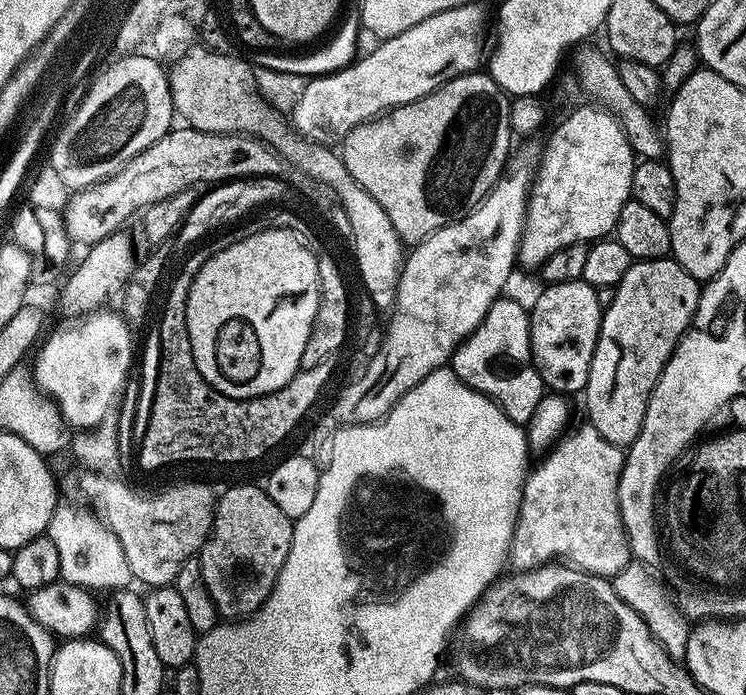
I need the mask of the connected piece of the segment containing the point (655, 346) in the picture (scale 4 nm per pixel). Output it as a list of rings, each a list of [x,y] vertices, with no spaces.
[[[665,258],[634,262],[628,267],[615,289],[614,302],[603,309],[600,318],[600,333],[594,350],[594,358],[590,362],[588,385],[584,387],[582,399],[588,407],[587,423],[592,424],[598,430],[598,434],[606,438],[606,442],[627,449],[642,430],[650,394],[666,362],[672,357],[672,351],[680,343],[685,332],[692,327],[692,319],[700,301],[702,288],[681,264],[677,264],[671,258]]]

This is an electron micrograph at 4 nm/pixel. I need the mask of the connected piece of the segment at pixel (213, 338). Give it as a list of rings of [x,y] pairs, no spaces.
[[[268,228],[265,232],[244,236],[241,240],[226,245],[221,252],[215,253],[213,251],[209,255],[208,261],[198,270],[192,283],[186,306],[186,322],[190,330],[190,346],[194,354],[194,362],[198,362],[198,370],[210,386],[214,386],[222,394],[235,400],[249,400],[255,396],[265,396],[271,392],[277,392],[279,388],[286,386],[296,377],[297,372],[301,369],[302,354],[306,350],[306,344],[312,334],[312,327],[320,305],[320,279],[318,278],[316,262],[316,255],[308,244],[299,235],[296,237],[288,228]]]

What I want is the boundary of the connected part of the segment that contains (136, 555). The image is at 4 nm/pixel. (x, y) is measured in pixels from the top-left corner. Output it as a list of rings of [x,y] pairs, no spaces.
[[[88,474],[85,477],[81,480],[80,486],[83,492],[90,496],[92,514],[103,527],[109,528],[113,537],[120,542],[133,579],[137,583],[140,581],[146,584],[148,588],[171,585],[176,579],[180,566],[199,553],[211,532],[216,494],[213,494],[210,487],[196,482],[172,486],[154,498],[142,498],[128,489],[126,483],[120,482],[121,479],[108,478],[99,474]]]

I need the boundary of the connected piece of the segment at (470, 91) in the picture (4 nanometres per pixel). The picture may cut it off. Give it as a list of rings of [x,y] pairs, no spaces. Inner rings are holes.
[[[477,70],[447,80],[430,94],[360,124],[344,138],[342,159],[346,170],[350,170],[350,174],[373,196],[378,206],[390,214],[390,222],[394,222],[394,228],[405,245],[415,246],[439,228],[467,216],[484,203],[488,191],[504,173],[504,166],[514,148],[512,140],[514,133],[510,126],[510,97],[493,82],[491,76]],[[448,132],[456,132],[458,136],[458,148],[454,148],[452,154],[456,164],[428,164],[434,152],[440,148],[444,134],[448,136]]]

